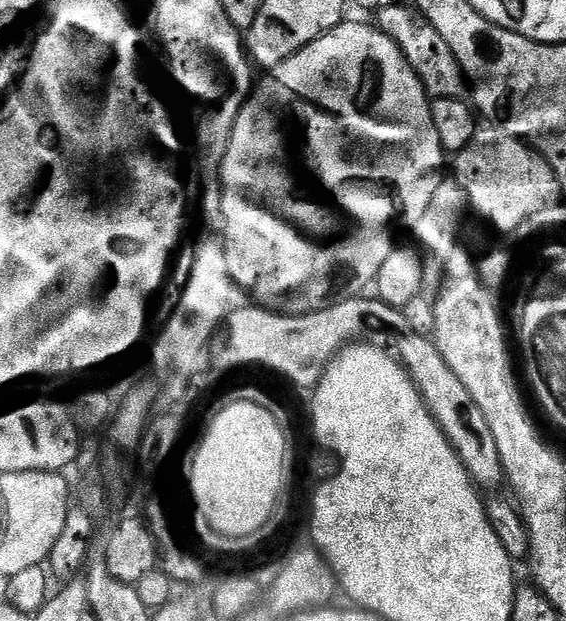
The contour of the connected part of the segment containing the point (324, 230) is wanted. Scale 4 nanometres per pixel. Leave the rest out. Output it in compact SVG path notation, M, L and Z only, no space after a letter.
M342 21L334 29L318 36L313 43L294 53L286 61L267 72L264 80L249 96L247 103L234 121L229 147L221 163L221 203L223 214L222 240L225 247L226 266L231 282L249 291L259 306L290 315L304 315L308 311L320 311L333 302L339 287L364 287L375 280L382 261L390 257L393 244L388 244L388 226L399 215L418 216L429 204L434 189L442 175L436 170L444 163L446 152L438 141L433 118L428 115L430 96L422 81L406 61L402 49L379 26L368 23Z

